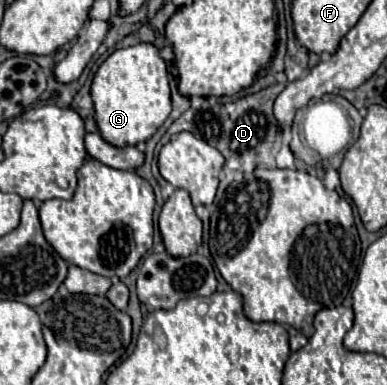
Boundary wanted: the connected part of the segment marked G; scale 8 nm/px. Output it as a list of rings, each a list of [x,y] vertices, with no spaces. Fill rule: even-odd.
[[[138,43],[114,51],[94,75],[92,99],[98,131],[108,143],[114,147],[126,147],[148,141],[172,111],[168,71],[160,51],[150,43]]]

